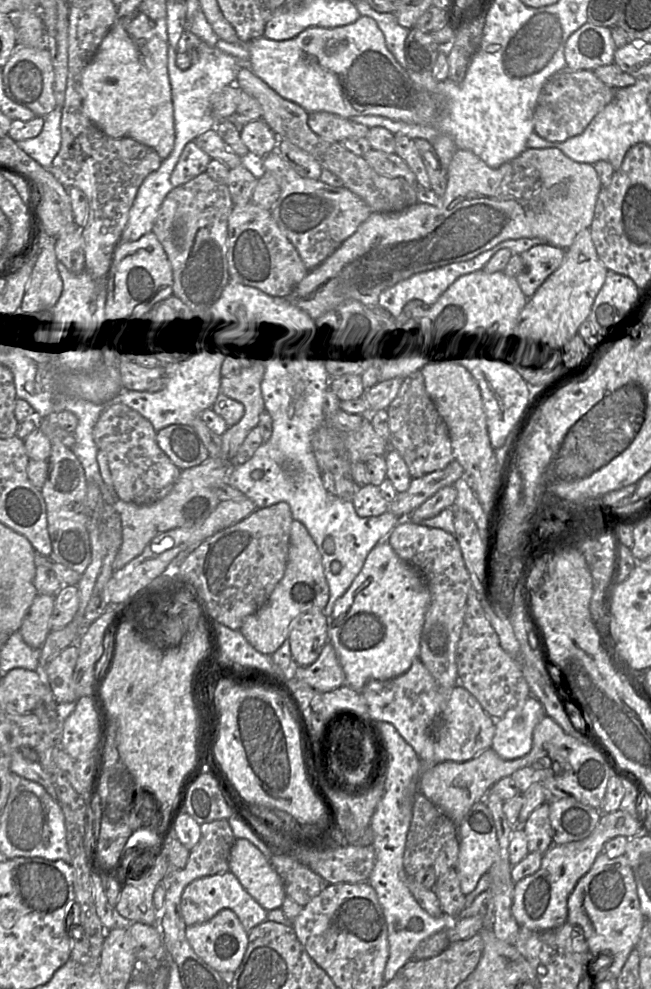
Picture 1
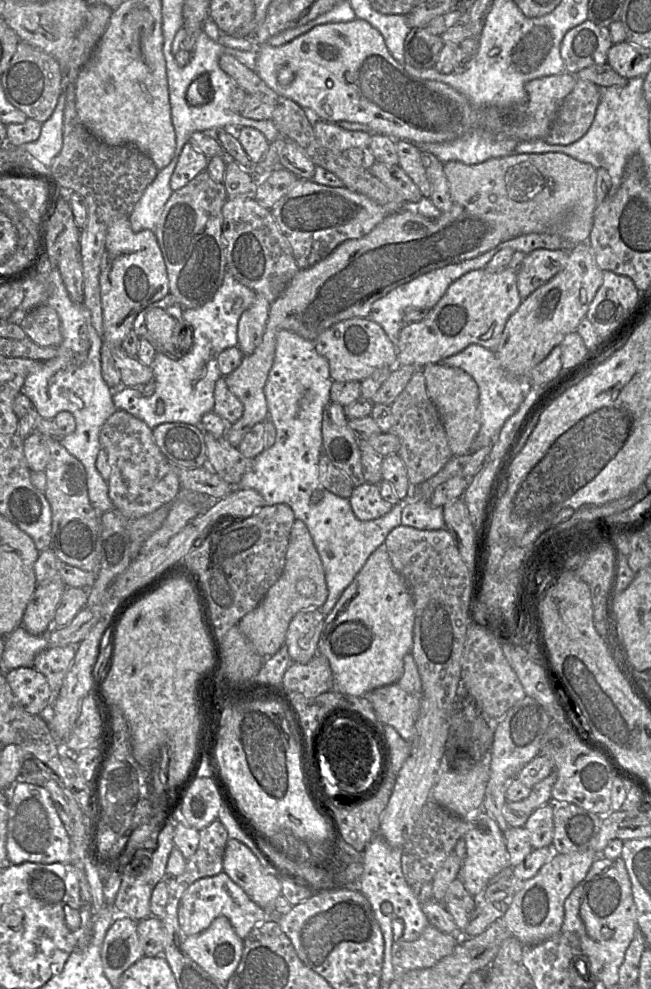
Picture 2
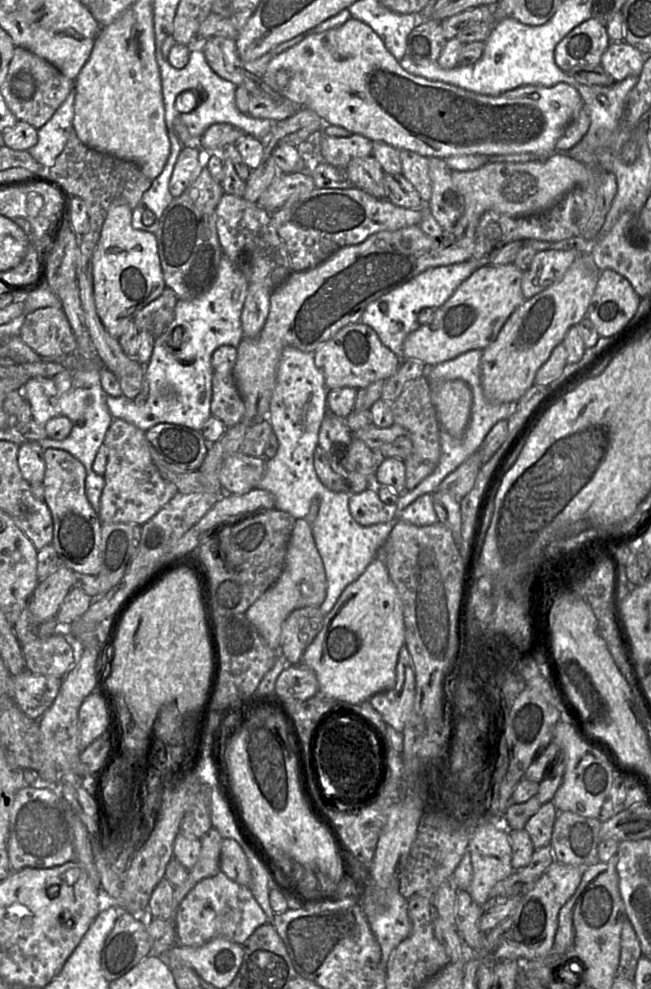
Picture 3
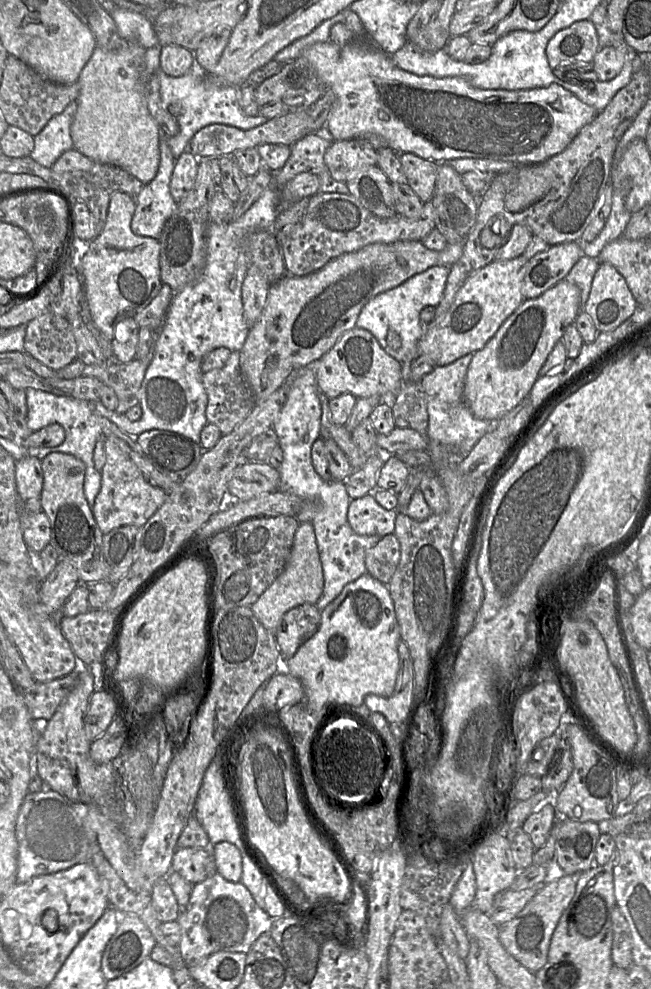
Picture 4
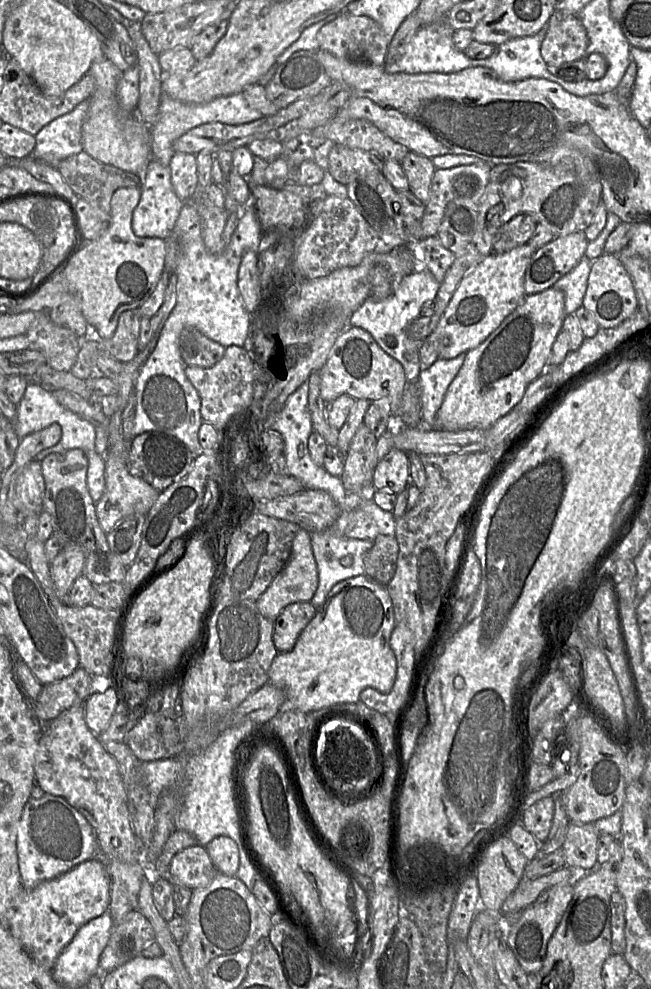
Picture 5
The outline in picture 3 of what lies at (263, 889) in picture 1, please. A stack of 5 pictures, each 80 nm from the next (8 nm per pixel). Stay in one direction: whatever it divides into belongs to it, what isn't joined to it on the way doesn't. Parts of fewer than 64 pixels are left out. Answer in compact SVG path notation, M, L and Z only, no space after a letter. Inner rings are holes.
M223 839L220 851L220 871L233 882L248 887L251 871L247 857L233 839Z

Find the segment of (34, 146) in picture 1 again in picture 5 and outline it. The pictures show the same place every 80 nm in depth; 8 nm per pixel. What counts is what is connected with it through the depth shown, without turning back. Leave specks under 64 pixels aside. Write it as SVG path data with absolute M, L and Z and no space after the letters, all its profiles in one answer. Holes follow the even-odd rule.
M88 100L79 103L72 111L45 125L36 135L32 156L51 166L81 152L82 125L89 108Z

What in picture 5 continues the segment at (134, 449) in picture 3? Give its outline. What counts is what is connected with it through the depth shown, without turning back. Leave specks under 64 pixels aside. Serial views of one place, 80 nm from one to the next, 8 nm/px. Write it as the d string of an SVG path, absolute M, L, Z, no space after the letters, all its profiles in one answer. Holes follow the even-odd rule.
M109 448L105 454L105 491L95 509L99 524L105 533L110 532L123 518L134 515L147 515L160 492L148 484L120 456L113 455Z

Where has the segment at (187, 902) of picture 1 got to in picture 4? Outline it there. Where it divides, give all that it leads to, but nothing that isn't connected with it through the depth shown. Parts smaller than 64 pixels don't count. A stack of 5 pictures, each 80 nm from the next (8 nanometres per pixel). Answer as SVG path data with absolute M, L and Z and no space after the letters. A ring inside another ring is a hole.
M219 873L192 887L188 904L180 908L177 919L182 931L182 938L178 946L181 961L186 965L196 965L217 952L248 953L252 944L264 933L269 933L272 918L261 908L242 882L230 882Z

